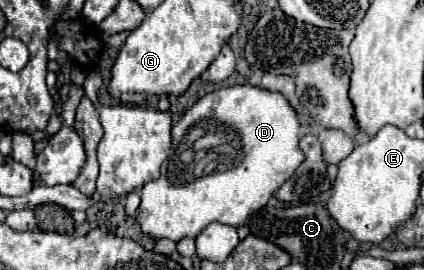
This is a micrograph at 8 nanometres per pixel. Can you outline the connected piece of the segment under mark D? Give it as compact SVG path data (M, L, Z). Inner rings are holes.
M239 84L239 86L231 86L231 88L221 88L221 90L215 90L211 94L205 94L203 98L199 98L185 114L183 118L173 126L173 144L171 144L171 150L169 150L169 156L167 160L163 162L161 166L161 176L157 180L151 180L147 182L143 188L141 188L141 206L137 210L137 222L141 224L141 230L145 234L149 234L151 238L159 240L159 238L169 238L173 242L181 240L183 236L191 236L195 238L201 228L205 228L207 224L211 222L221 222L221 224L229 224L229 226L241 226L245 222L245 218L251 214L251 212L257 212L259 208L263 208L267 204L267 200L279 190L279 186L291 178L291 174L299 168L299 164L303 164L305 156L303 156L303 150L299 148L299 140L301 140L301 120L299 120L299 114L295 112L295 108L291 108L291 104L287 104L287 98L281 94L281 92L271 92L267 88L261 88L261 86L253 86L253 84ZM233 138L233 152L227 154L223 152L225 146L219 146L219 144L225 144L225 140Z

